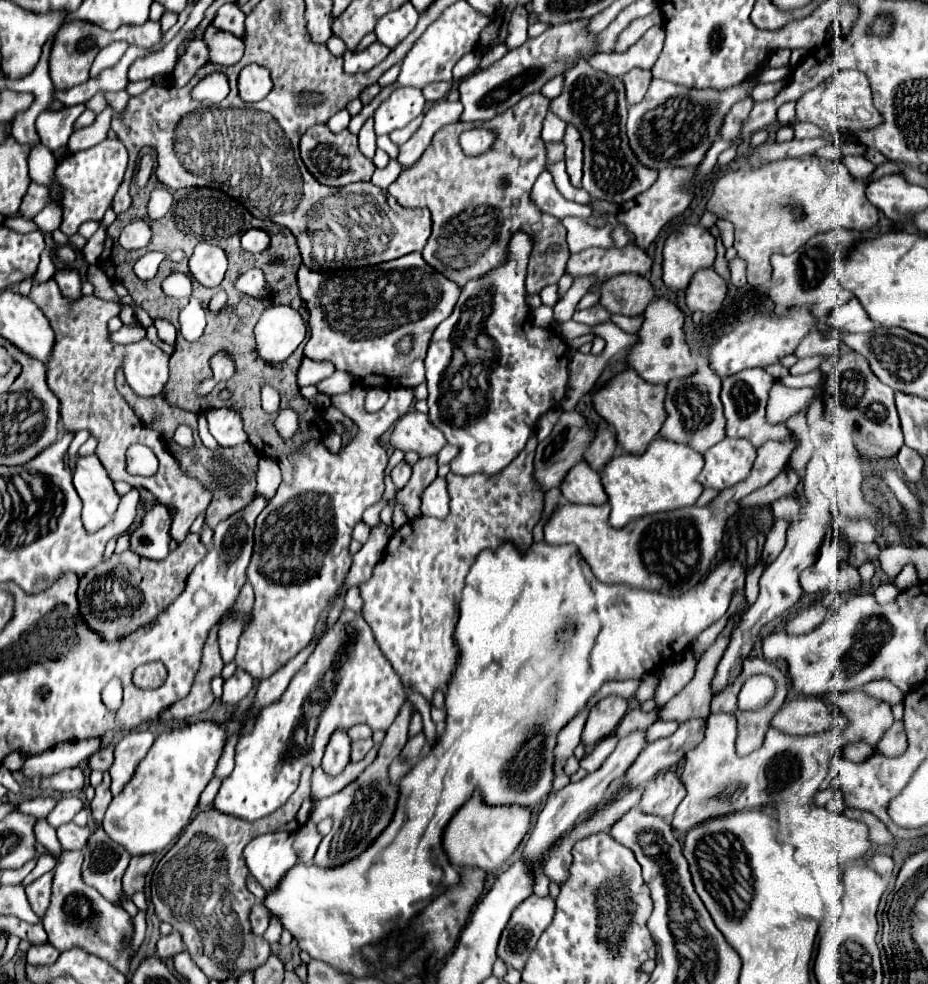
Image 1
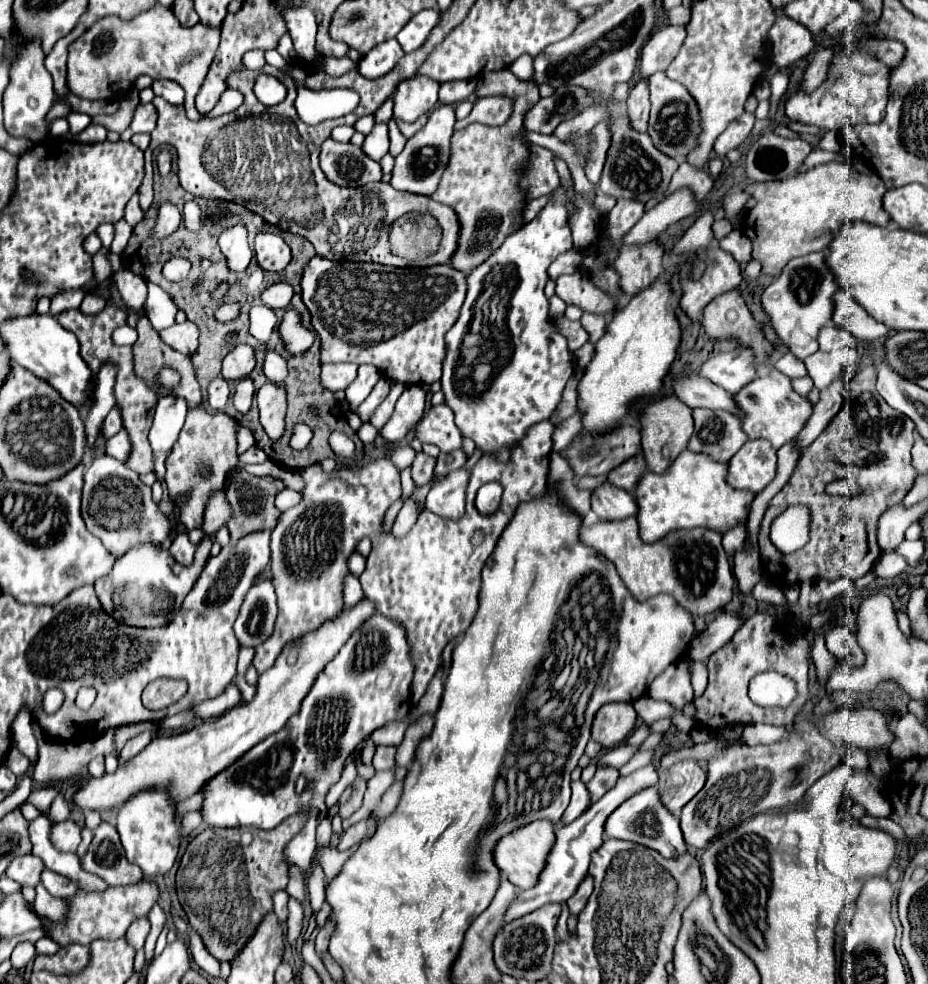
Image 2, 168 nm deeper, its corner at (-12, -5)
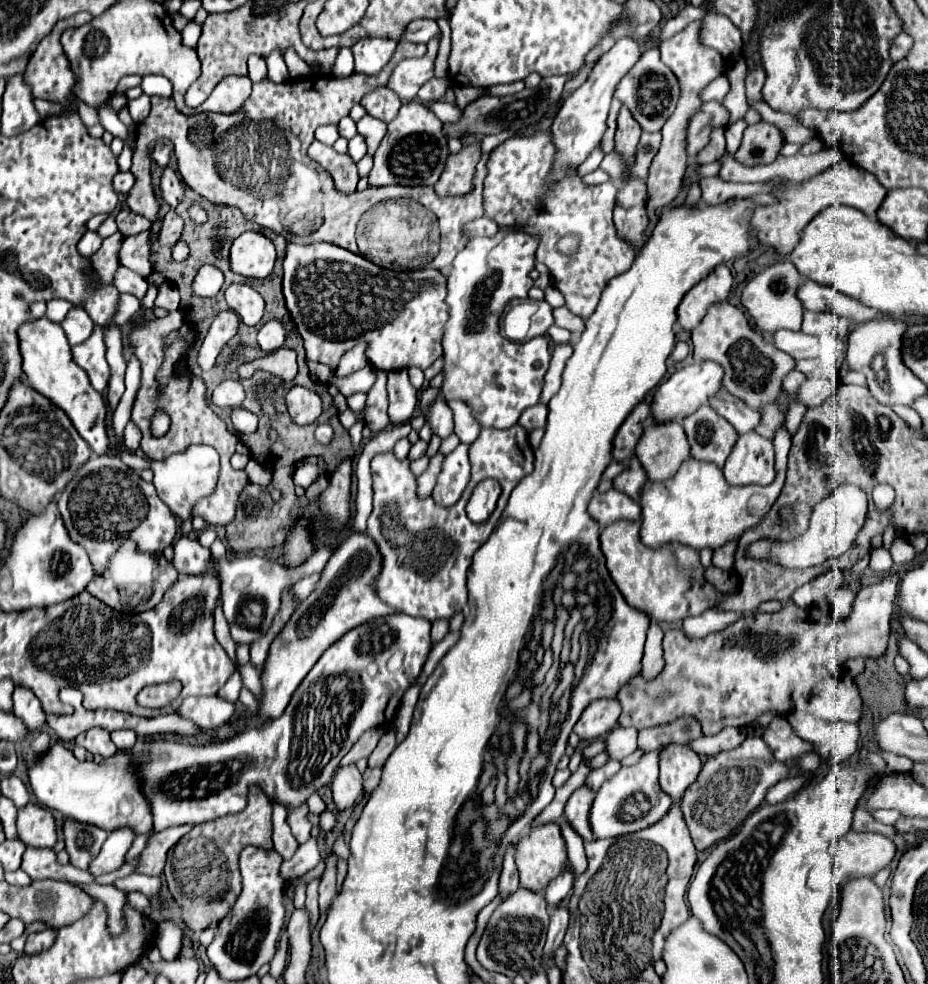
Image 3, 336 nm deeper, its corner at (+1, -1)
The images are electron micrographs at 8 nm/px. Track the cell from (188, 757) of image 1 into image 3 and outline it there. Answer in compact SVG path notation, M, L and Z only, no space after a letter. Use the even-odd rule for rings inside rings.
M116 829L108 835L106 843L102 845L100 855L90 863L92 875L104 875L120 869L126 863L126 853L132 847L132 841L136 839L136 833L132 829Z

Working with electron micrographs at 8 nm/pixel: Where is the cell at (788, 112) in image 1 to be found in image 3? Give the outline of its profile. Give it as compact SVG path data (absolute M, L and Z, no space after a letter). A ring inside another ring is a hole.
M900 33L900 35L892 41L892 45L890 45L890 57L892 57L892 61L904 59L910 47L912 47L912 39L910 39L906 33Z

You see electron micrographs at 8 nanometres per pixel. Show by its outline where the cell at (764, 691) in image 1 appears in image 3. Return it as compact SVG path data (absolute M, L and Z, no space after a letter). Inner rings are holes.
M748 736L736 749L710 757L704 763L698 781L694 781L694 785L690 785L682 795L682 815L690 829L694 847L704 851L732 833L756 807L764 803L768 789L786 779L788 773L788 765L776 761L761 736Z

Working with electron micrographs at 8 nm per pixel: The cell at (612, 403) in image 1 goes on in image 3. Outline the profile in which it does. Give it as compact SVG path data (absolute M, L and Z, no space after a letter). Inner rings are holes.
M650 421L636 445L636 457L650 481L670 479L680 463L690 457L690 445L682 425L678 421L670 421L670 425L654 425Z

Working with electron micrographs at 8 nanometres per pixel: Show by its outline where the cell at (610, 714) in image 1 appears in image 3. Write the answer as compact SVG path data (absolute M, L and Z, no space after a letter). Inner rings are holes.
M598 699L592 701L582 717L578 719L578 723L574 725L574 733L582 739L582 741L592 741L592 739L600 739L606 737L614 725L618 723L620 717L620 703L618 699Z

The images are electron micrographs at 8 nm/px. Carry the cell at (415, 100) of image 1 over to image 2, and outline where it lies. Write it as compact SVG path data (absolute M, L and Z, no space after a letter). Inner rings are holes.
M417 75L405 79L397 87L397 93L393 97L395 101L393 115L407 123L415 121L419 115L431 111L437 105L437 91L439 91L439 83L431 77Z

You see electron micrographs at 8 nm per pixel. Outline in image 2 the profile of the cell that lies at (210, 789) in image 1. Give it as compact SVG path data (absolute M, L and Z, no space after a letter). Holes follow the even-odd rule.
M200 811L188 812L185 814L182 821L182 839L184 840L194 830L200 829L204 826Z

